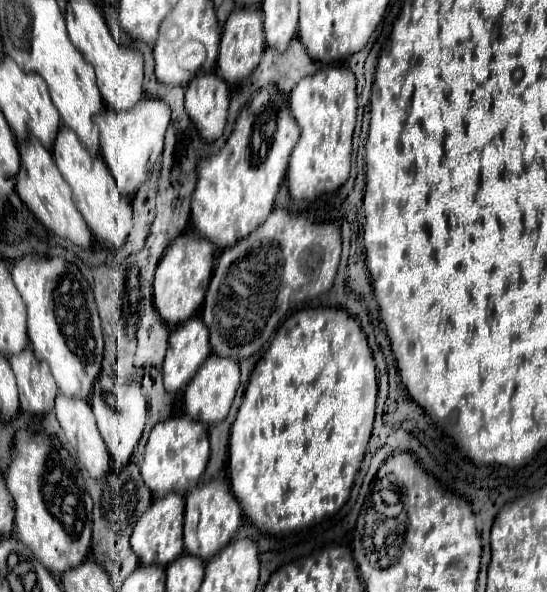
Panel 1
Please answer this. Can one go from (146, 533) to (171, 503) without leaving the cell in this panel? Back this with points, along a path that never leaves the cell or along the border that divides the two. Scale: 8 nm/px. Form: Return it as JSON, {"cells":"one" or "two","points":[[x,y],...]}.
{"cells":"one","points":[[145,522]]}

